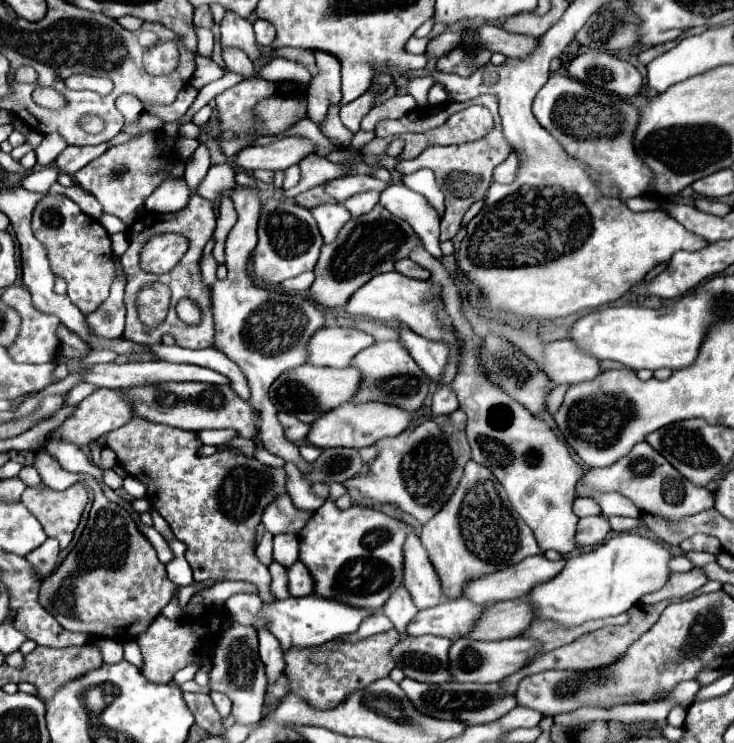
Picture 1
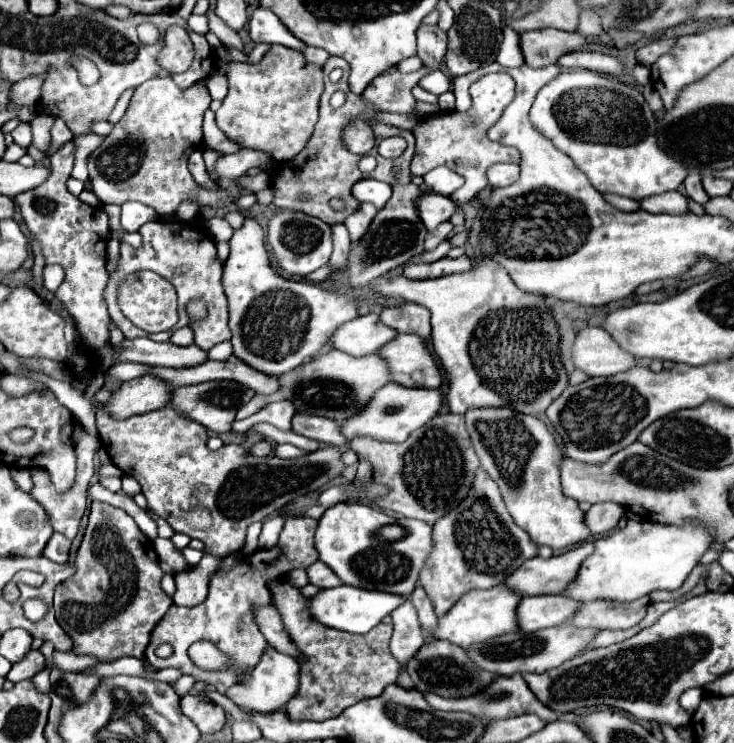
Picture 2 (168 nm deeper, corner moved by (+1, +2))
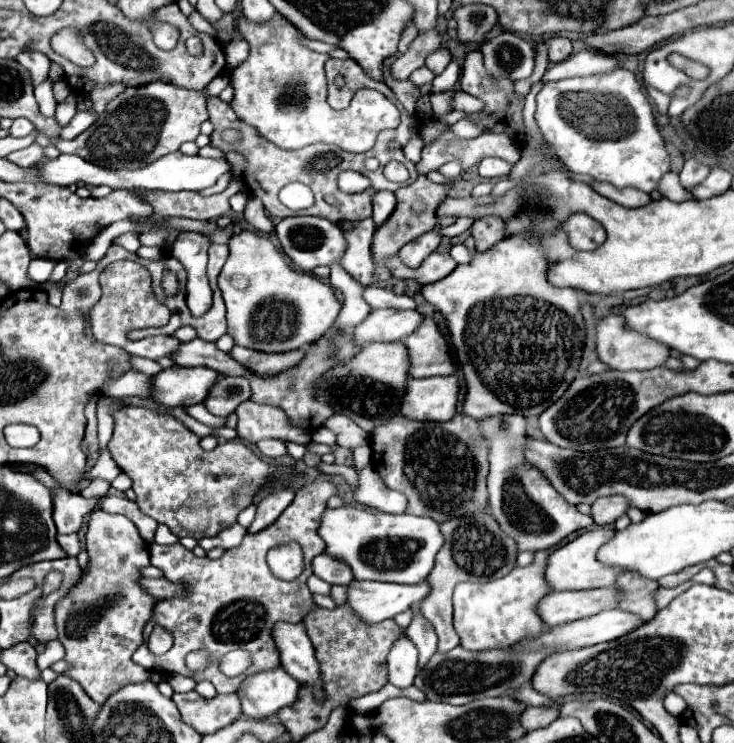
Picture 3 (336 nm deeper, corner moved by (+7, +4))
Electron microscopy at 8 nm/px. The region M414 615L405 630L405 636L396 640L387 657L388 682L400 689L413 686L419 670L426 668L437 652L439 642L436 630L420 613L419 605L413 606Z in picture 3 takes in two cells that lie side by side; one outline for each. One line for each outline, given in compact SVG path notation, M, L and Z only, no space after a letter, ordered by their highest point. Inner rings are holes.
M419 605L413 606L411 611L414 618L405 630L405 636L408 636L410 642L416 647L418 654L417 668L422 670L426 668L431 657L436 654L439 638L436 636L436 630L431 626L431 623L427 622L427 619L421 615Z
M408 636L396 640L387 657L388 682L400 689L413 686L419 672L418 654Z

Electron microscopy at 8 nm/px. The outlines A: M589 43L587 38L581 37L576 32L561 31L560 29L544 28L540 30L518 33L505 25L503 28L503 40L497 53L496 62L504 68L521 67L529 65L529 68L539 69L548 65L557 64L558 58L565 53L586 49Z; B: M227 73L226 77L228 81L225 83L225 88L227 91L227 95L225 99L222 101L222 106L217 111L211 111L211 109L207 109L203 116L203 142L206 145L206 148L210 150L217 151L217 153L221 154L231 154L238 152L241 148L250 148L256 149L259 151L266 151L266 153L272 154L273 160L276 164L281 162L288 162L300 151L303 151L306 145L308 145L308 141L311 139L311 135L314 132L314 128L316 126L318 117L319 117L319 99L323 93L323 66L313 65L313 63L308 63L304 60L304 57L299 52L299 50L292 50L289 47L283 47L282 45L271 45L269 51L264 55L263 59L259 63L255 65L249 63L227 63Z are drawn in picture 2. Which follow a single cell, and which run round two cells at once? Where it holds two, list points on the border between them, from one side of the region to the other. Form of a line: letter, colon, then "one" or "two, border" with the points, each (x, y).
A: two, border (518, 33), (518, 46), (525, 64)
B: two, border (215, 112), (215, 124), (230, 141), (241, 147)

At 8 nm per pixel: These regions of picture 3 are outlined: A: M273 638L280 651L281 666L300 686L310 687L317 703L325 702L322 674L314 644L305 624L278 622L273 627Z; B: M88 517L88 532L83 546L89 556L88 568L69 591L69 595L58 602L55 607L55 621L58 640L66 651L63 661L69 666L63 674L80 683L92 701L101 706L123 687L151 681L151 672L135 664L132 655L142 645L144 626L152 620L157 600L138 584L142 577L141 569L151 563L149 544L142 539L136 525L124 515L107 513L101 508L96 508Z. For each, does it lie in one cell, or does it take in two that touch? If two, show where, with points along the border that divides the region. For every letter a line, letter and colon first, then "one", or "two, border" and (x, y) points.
A: one
B: one

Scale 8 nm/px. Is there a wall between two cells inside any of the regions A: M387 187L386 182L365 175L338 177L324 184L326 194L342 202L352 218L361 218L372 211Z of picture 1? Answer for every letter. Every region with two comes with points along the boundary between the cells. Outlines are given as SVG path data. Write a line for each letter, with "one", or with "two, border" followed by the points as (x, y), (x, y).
A: two, border (379, 194), (374, 190), (366, 190), (353, 194), (342, 202)

